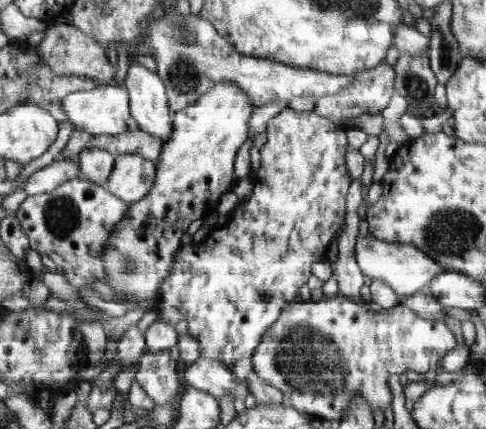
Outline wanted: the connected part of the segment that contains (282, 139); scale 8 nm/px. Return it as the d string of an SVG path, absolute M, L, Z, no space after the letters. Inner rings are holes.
M284 109L280 111L278 117L270 119L268 125L266 125L266 143L264 147L260 149L260 169L258 171L252 171L254 177L250 179L250 185L254 185L254 191L252 195L248 197L248 201L244 203L238 203L238 207L234 209L234 213L230 213L230 221L222 227L222 229L216 229L200 243L192 243L192 245L184 245L178 253L178 259L176 259L176 265L174 265L174 273L172 277L162 285L162 299L158 299L150 309L146 307L146 313L154 311L156 313L156 321L166 321L170 323L178 333L180 337L188 335L188 337L194 337L196 343L200 345L202 349L202 359L214 359L214 361L220 361L226 369L232 369L236 365L236 361L240 361L242 357L250 359L258 345L262 343L264 335L266 335L266 327L272 327L276 321L278 321L278 313L282 313L286 307L286 303L294 301L298 289L302 285L306 285L306 279L310 279L310 265L312 263L320 263L320 261L326 261L328 259L328 251L332 251L332 239L338 239L340 237L340 229L344 225L344 219L346 219L346 195L348 195L348 189L354 181L354 177L350 177L348 173L348 167L346 167L346 147L348 147L348 127L346 125L340 125L340 123L332 123L324 117L318 117L314 111L290 111L290 109ZM264 289L270 293L270 299L262 299L262 293Z

